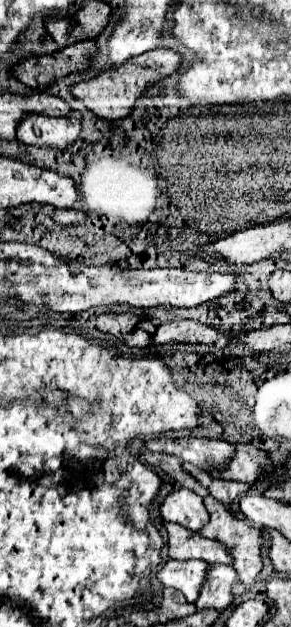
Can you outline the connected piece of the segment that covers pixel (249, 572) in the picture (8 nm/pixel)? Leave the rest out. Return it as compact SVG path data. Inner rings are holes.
M210 495L204 499L204 505L206 505L206 511L210 513L210 521L202 527L200 533L208 539L218 539L224 545L230 545L230 549L234 549L234 569L238 571L238 577L240 577L240 583L234 585L234 595L238 597L238 595L250 591L252 583L258 581L258 575L262 571L262 555L260 555L262 531L258 527L248 525L248 521L242 521L236 515L232 515L222 503L214 501L214 497L210 497Z

